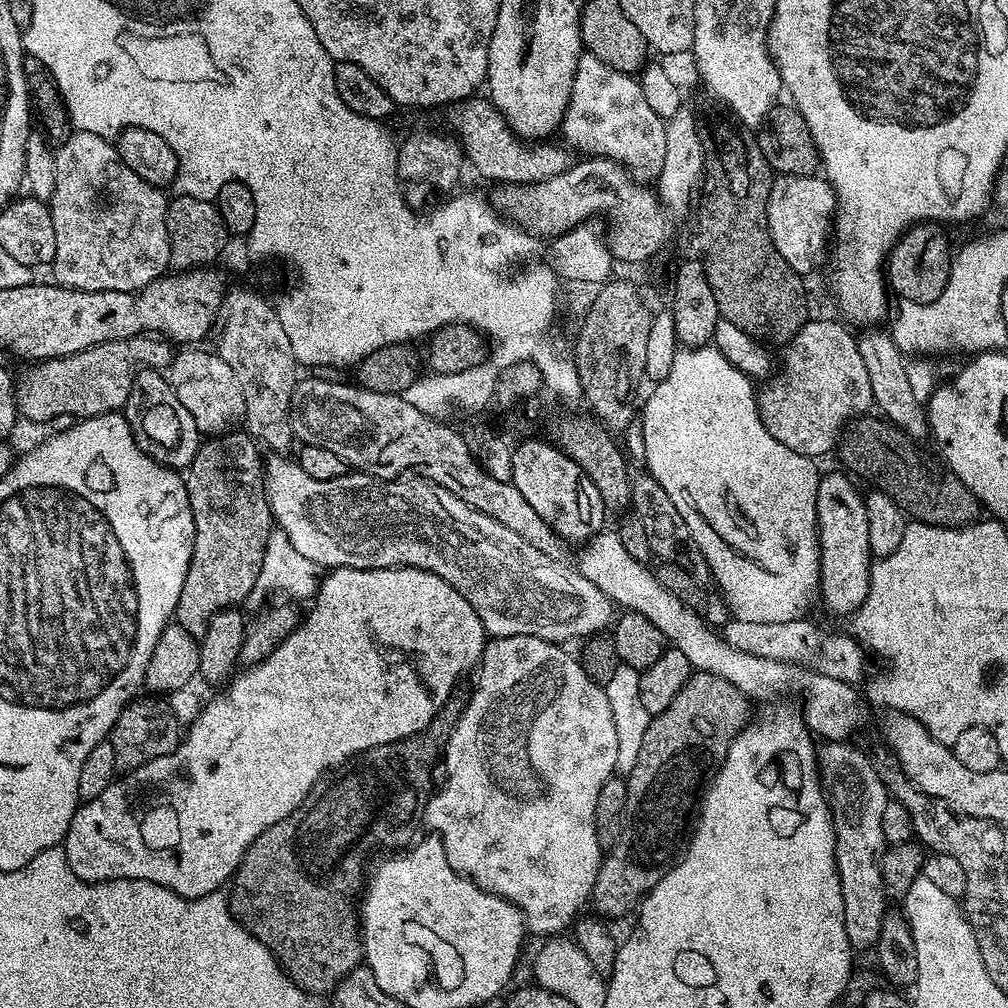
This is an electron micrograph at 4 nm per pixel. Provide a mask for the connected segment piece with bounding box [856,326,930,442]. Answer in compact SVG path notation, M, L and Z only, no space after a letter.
M872 326L859 333L856 345L858 354L862 354L862 363L866 365L866 375L870 377L871 394L879 413L888 420L889 423L897 425L903 429L914 441L929 437L927 409L914 394L914 388L910 385L908 374L909 361L905 353L900 351L900 347L892 340L891 331L883 327Z

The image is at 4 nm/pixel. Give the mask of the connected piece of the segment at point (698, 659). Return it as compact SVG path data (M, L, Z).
M601 530L591 540L587 541L579 549L579 552L581 551L580 557L574 560L574 564L579 575L585 576L590 582L594 582L594 586L598 586L598 590L602 590L602 594L606 594L606 598L611 600L613 605L650 618L650 622L654 622L654 626L658 626L658 630L662 630L665 641L671 647L682 650L682 654L686 654L686 658L690 658L695 671L718 674L720 678L726 678L726 682L738 686L738 690L742 690L742 694L749 698L764 696L767 692L778 691L779 688L793 688L794 691L801 692L806 698L804 717L805 724L810 732L817 737L824 736L820 738L828 742L844 742L850 738L848 736L857 728L860 722L860 696L853 685L836 680L836 678L824 677L820 673L809 672L796 664L776 661L774 658L756 657L754 654L746 653L745 650L735 649L717 633L715 636L704 625L704 620L700 617L701 613L697 609L690 608L678 598L674 598L674 594L670 594L670 590L666 590L666 586L662 586L662 582L656 577L655 571L648 564L638 562L630 555L629 551L626 550L626 546L622 546L619 531L608 531Z

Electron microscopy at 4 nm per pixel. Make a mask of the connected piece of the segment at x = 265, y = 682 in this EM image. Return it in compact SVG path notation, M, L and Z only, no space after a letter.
M333 568L321 579L319 588L316 591L314 599L311 601L312 609L297 624L295 630L285 640L278 645L277 648L269 654L262 662L245 667L245 672L237 671L235 675L227 681L225 690L221 696L216 696L212 701L205 703L201 707L198 718L193 724L187 725L186 735L181 739L180 744L170 754L166 754L162 758L154 758L150 762L146 762L141 768L133 768L125 771L119 778L113 780L110 786L106 786L106 790L102 790L102 794L98 794L98 798L93 800L85 800L77 807L74 818L70 822L68 832L65 834L62 841L64 856L68 859L70 870L79 880L85 880L87 884L100 884L103 880L149 880L155 884L161 884L169 888L171 892L177 892L180 896L185 896L187 900L196 900L200 896L209 896L212 892L221 891L231 881L236 874L236 869L244 860L244 855L248 852L248 847L259 838L263 832L270 830L270 826L274 826L278 822L285 820L290 813L299 808L300 803L310 794L310 790L320 781L320 777L339 768L340 765L348 763L353 756L359 756L361 752L370 750L374 746L382 746L383 744L393 744L399 740L408 740L412 736L417 736L420 732L432 725L432 720L442 709L446 701L453 699L456 688L456 683L467 674L468 671L475 669L479 665L481 656L484 655L484 645L486 643L486 633L482 622L478 618L478 614L470 606L470 602L466 602L466 598L462 598L462 594L458 594L458 590L454 590L454 586L447 584L442 578L438 578L438 574L430 574L421 568Z

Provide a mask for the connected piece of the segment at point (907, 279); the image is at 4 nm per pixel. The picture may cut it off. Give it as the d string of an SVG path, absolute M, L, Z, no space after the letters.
M921 222L912 225L888 254L886 261L886 283L900 300L910 302L934 302L950 278L954 247L948 241L941 225L936 222Z

